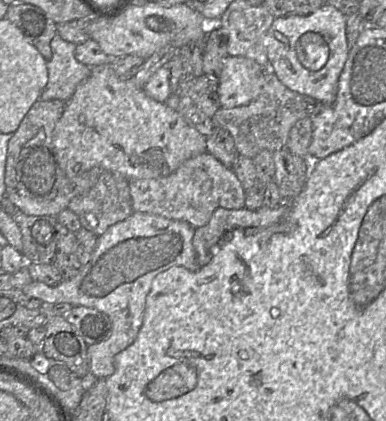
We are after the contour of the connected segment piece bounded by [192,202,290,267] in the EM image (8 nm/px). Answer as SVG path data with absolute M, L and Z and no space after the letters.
M289 202L274 207L263 206L257 210L216 209L206 225L195 229L192 243L198 265L201 267L209 263L214 248L228 232L235 229L259 230L277 224L289 209Z

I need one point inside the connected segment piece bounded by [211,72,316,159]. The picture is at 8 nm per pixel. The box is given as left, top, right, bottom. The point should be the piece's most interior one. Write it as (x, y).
(264, 123)

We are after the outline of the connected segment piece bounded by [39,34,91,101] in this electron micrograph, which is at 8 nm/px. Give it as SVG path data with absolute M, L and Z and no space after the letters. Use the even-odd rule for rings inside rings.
M58 34L52 38L50 47L52 57L47 62L48 82L39 100L67 101L89 76L91 67L77 61L76 44L63 40Z

